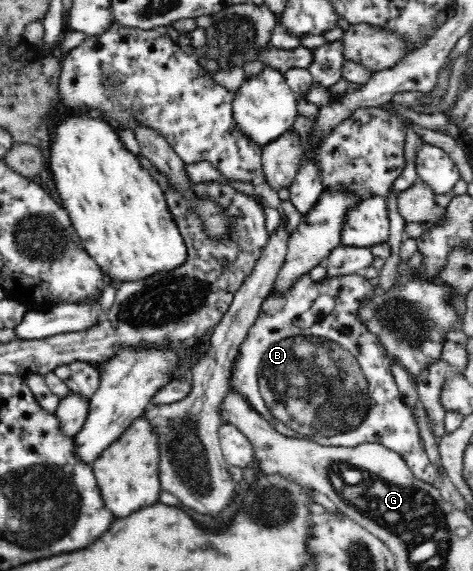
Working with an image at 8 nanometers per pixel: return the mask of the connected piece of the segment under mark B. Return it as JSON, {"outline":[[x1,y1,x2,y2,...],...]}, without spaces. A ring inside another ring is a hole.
{"outline":[[309,275,301,276,284,293,284,295,270,295,265,298,261,303,261,308,256,317,256,321,252,323,248,333,246,333,246,339,242,341,240,347,238,347,238,353,234,357,234,363,232,363,232,371,230,371,230,385,228,385,228,393,236,391,238,394,243,394,249,401,249,405,252,406,278,433,285,435,286,437,307,438,310,441,315,441,320,445,330,445,334,448,353,448,360,444,380,444,396,453,401,454,402,459,409,465,410,470,414,476,418,479,429,482,430,485,436,486,436,479,438,479,438,473,436,468,430,463,430,459,424,452,424,446,422,440,418,434,418,426,414,421,414,416,402,398,402,394,396,386,396,381,392,377,390,371,390,358,387,349,383,347,383,344,379,343,378,336,375,333,369,331,366,324,359,319,359,302,363,301,363,298,370,298,374,293,374,284,369,281,369,278,364,276,344,275,341,277,325,277,320,282,313,281],[320,295,328,295,332,297,332,303,328,307,328,313,318,313,314,309,316,301],[344,327,350,327,352,332,349,335,342,334]]}

